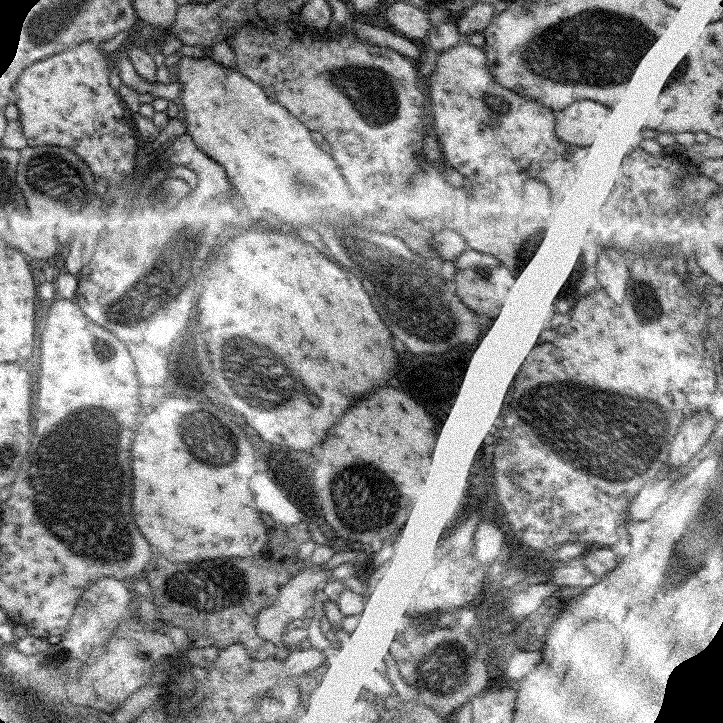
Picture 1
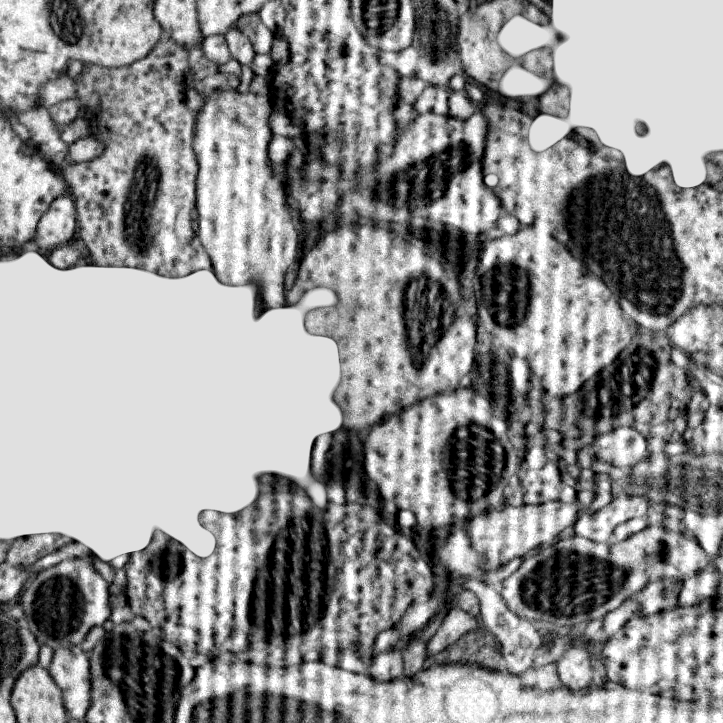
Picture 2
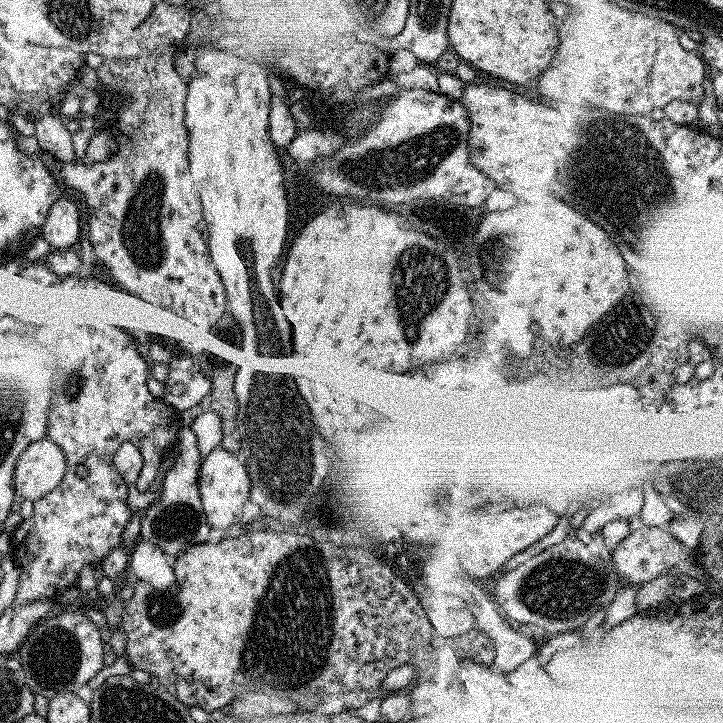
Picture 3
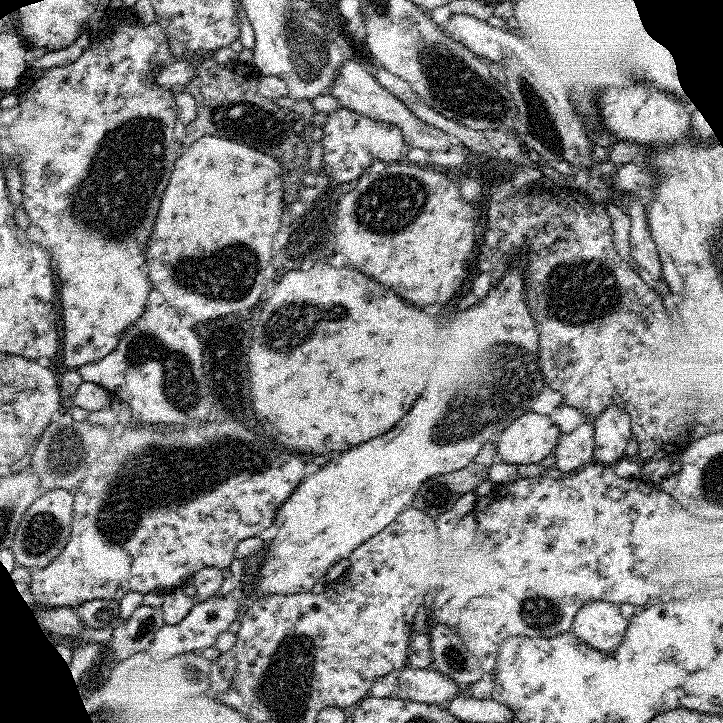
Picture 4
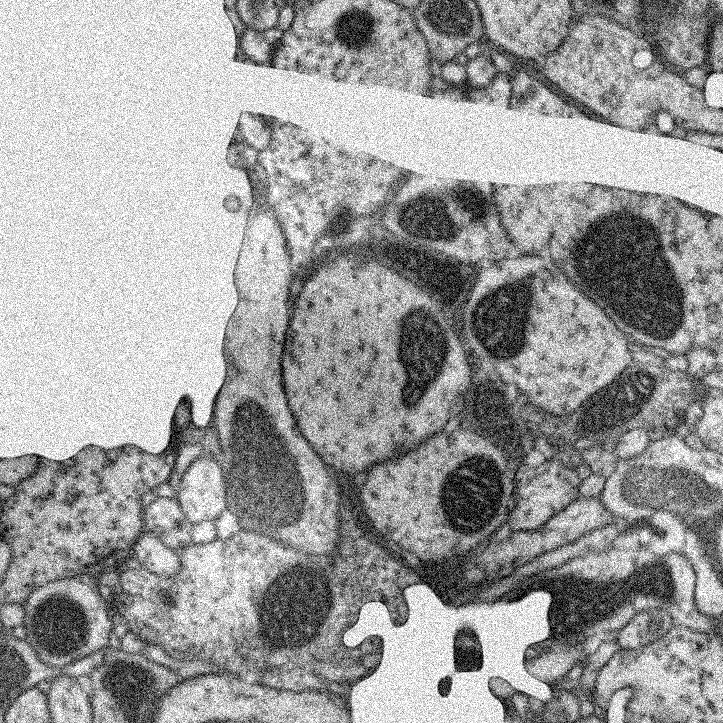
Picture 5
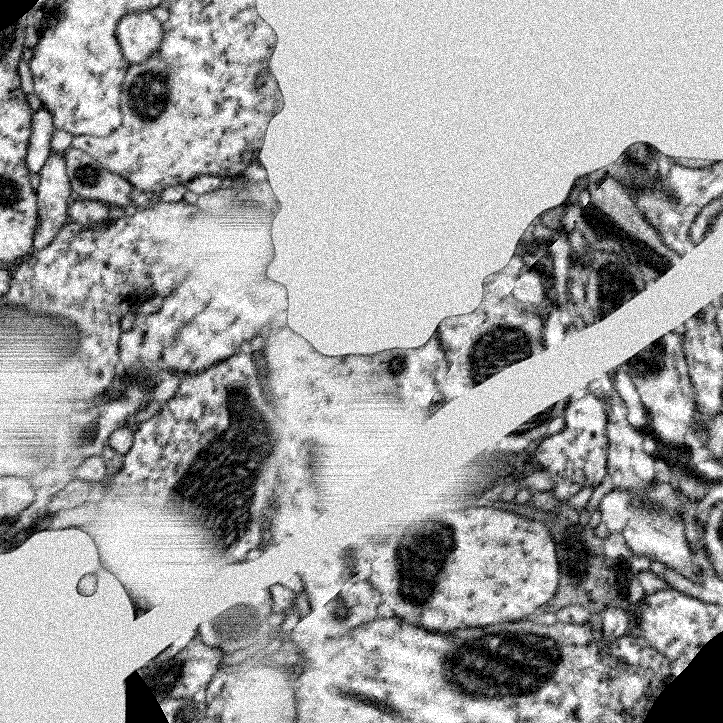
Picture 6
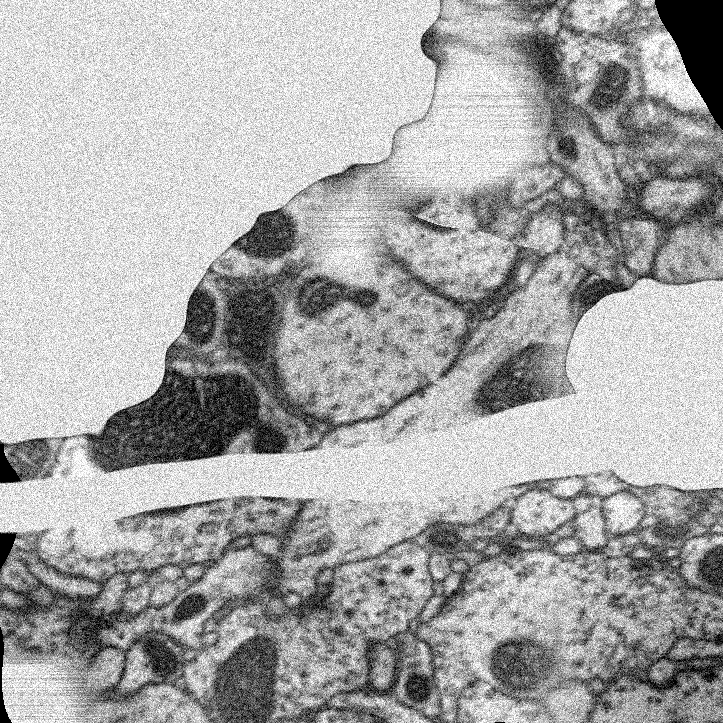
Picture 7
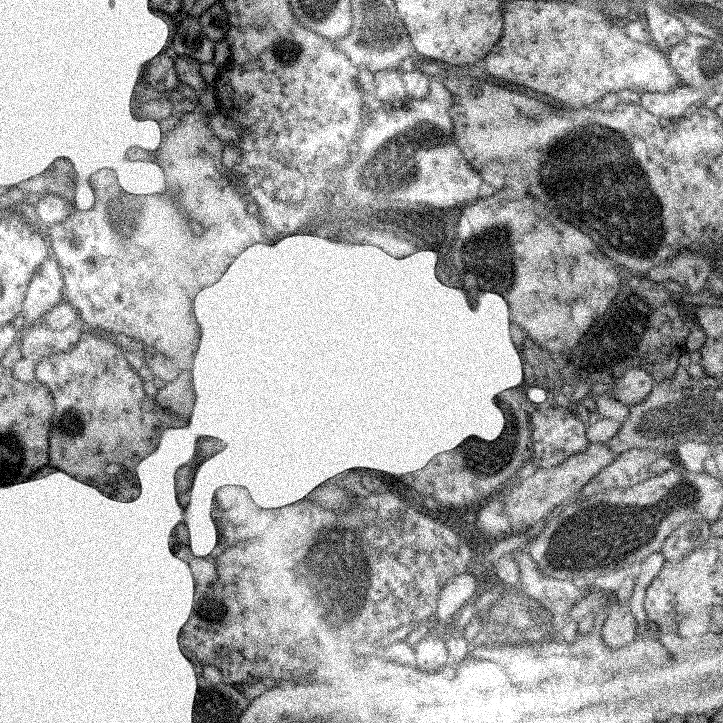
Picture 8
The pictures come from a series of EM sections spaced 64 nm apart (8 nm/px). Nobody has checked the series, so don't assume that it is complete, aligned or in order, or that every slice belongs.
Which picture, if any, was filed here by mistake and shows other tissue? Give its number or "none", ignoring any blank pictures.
none

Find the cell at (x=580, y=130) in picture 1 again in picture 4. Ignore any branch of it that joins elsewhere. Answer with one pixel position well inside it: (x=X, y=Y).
(x=601, y=624)

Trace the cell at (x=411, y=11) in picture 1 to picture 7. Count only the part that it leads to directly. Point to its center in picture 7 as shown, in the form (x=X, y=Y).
(x=385, y=707)

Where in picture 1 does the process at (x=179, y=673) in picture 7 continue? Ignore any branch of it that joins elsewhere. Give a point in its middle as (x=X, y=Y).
(x=154, y=0)

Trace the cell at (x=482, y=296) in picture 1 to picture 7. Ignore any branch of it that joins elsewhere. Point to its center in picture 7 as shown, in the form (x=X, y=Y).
(x=538, y=515)

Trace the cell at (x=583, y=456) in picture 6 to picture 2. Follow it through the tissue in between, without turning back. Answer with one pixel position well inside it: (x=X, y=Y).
(x=547, y=484)

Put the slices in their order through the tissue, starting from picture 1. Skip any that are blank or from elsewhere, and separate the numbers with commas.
1, 3, 2, 8, 5, 4, 6, 7

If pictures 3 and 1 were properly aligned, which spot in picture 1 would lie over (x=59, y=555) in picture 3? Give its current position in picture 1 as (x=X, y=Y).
(x=669, y=195)

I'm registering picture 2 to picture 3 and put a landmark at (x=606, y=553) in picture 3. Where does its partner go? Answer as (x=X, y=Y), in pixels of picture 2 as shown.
(x=615, y=550)

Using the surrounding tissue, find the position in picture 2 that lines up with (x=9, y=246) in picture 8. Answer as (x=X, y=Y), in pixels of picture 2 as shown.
(x=32, y=177)

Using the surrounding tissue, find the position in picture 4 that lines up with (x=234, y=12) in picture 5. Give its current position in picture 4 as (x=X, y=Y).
(x=155, y=648)

